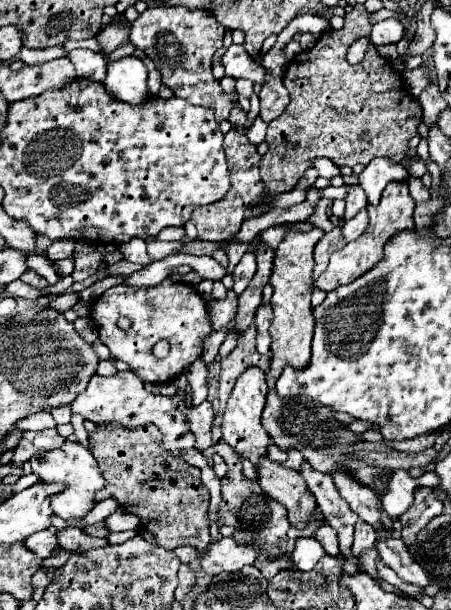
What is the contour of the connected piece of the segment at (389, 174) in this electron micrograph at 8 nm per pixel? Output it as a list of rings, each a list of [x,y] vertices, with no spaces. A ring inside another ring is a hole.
[[[374,158],[360,174],[360,186],[368,194],[370,204],[378,204],[384,188],[390,182],[408,182],[410,174],[402,164],[392,162],[390,158]]]

